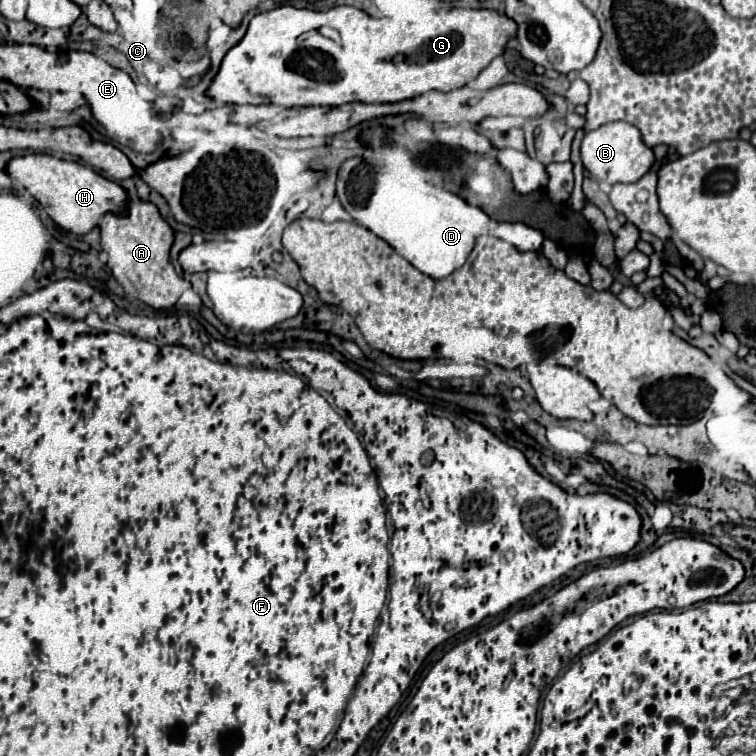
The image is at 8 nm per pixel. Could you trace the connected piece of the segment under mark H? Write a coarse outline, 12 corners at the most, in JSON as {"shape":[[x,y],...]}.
{"shape":[[28,153],[8,163],[58,227],[92,231],[128,213],[118,183],[76,161]]}

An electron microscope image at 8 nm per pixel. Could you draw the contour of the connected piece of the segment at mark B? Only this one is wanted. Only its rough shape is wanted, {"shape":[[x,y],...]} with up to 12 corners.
{"shape":[[626,121],[588,131],[584,169],[608,183],[634,183],[654,163]]}

